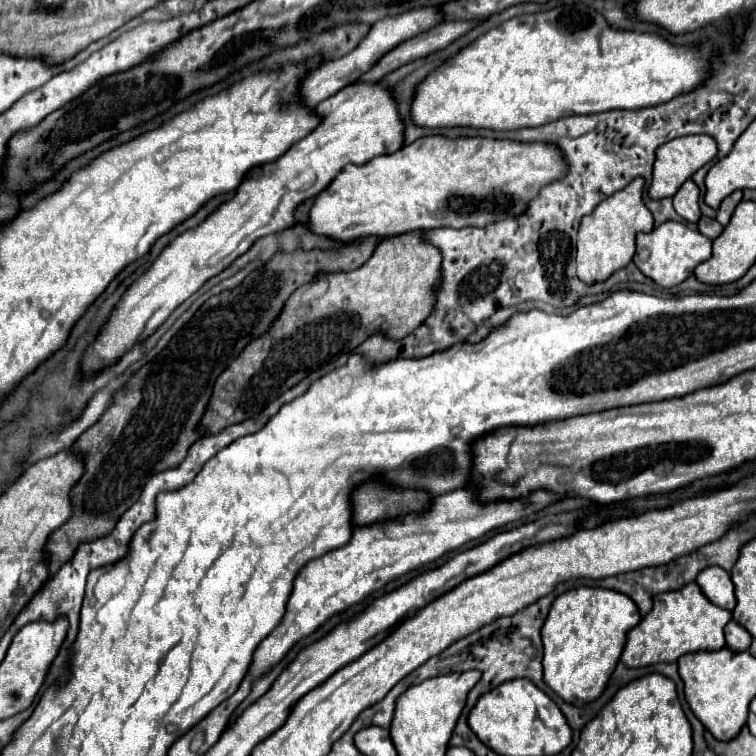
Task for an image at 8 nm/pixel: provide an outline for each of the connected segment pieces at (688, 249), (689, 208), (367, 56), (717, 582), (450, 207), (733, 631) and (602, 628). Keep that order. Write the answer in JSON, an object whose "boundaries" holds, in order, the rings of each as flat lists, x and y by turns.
{"boundaries":[[[665,222,647,234,645,232,637,234,637,252,633,256,633,262,645,276,649,276,659,286,673,288,683,280,687,280,693,274,695,266,707,260,711,252,713,252,713,240,703,236,699,230,693,230,683,222]],[[687,180,677,194,673,196,673,204,675,210,681,218,685,218,687,222,697,222,701,218,701,210,699,210,699,188,693,180]],[[433,6,433,8,413,8,409,12,403,12,401,16,389,16,385,20,379,20,377,24,371,26,369,34,361,40,361,44,351,50,349,54,345,54,343,58,337,58,337,60,331,60,331,62,325,62,321,64,321,68,309,72,309,76,303,80,301,84,301,96,303,96,303,102,309,104,309,106,317,106,319,102,323,102,325,98,333,96,335,92,339,92,341,88,357,82,365,72,369,72,387,52,391,52,393,48,397,48,401,42,405,40,411,40,435,26,439,26,445,16,441,16,441,6]],[[709,566,699,572,697,584,701,586,703,594,717,606,725,610,735,608,735,586,731,582,731,576,721,566]],[[433,134,433,136,423,136,419,140,415,140,413,144,407,144,405,148,393,152,393,154,387,154,387,156,377,156,373,158,371,162,363,164,363,166,349,166,349,168,343,168,337,178,317,196,315,204,313,204,313,212,309,212,309,224,313,224,313,234,319,234,319,236,327,236,331,240,337,240,337,242,345,242,345,240,355,240,357,236,381,236,381,238,389,238,389,236,399,236,399,234,405,234,405,232,411,232,411,230,433,230,433,228,443,228,443,226,449,226,449,228,465,228,465,226,479,226,483,228,485,224,493,224,493,222,499,222,499,220,505,220,505,218,513,218,513,216,521,216,527,212,529,208,529,202,533,198,539,196,539,190,555,180,561,180,565,178,567,174,567,162,565,162,565,156,561,154,563,150,557,148,557,144,553,142,517,142,517,140,495,140,495,138,481,138,481,136,471,136,471,138,447,138,443,134]],[[733,620,727,622,725,626,725,640,727,640,727,646,733,648,735,652,743,652,749,648,753,636,749,632,745,632,745,628,741,624,735,624]],[[579,586,557,596,541,628,545,684,569,704,587,704,599,698,621,656,627,632,639,620,641,614,633,600,617,590]]]}

